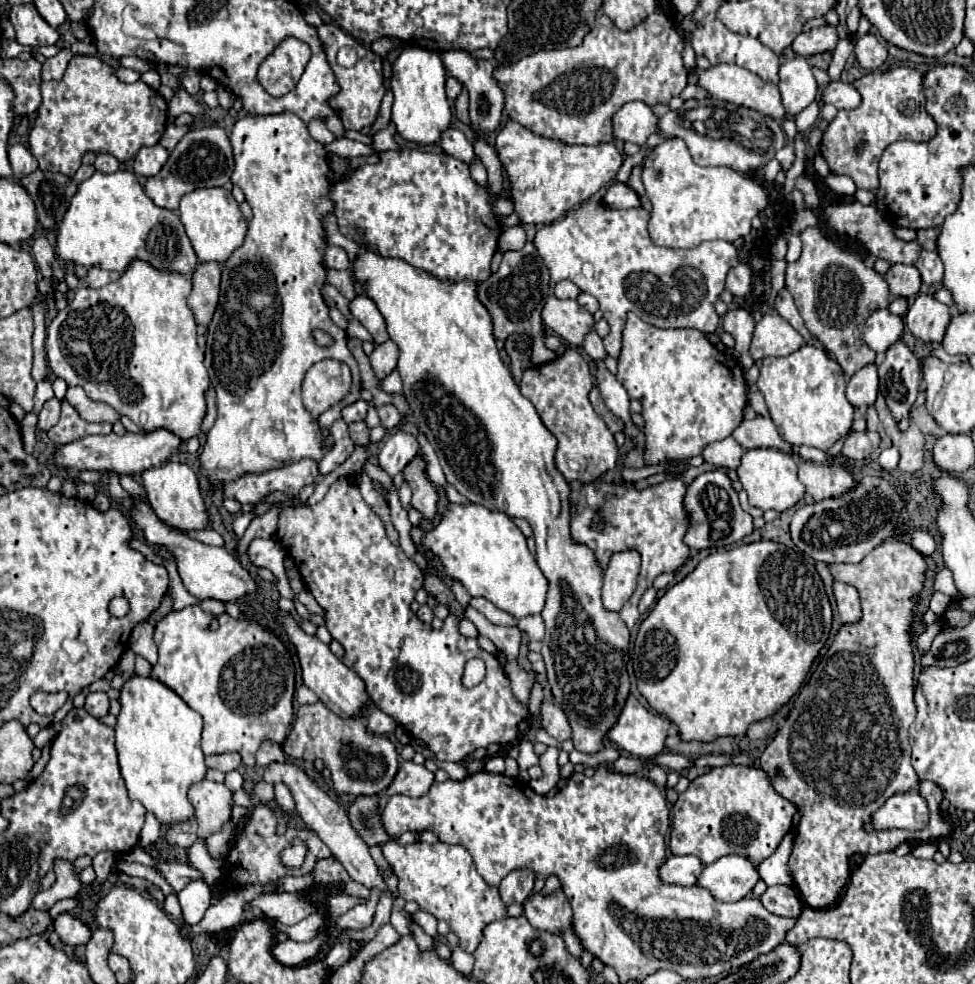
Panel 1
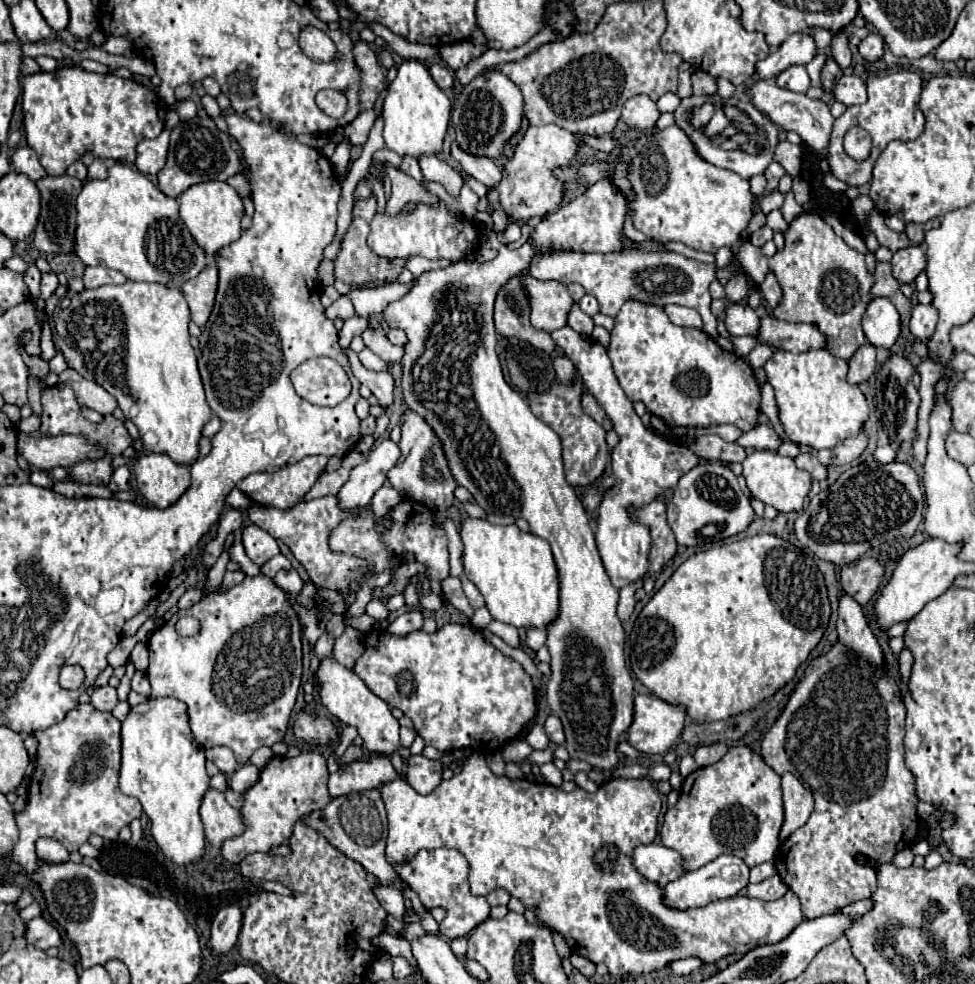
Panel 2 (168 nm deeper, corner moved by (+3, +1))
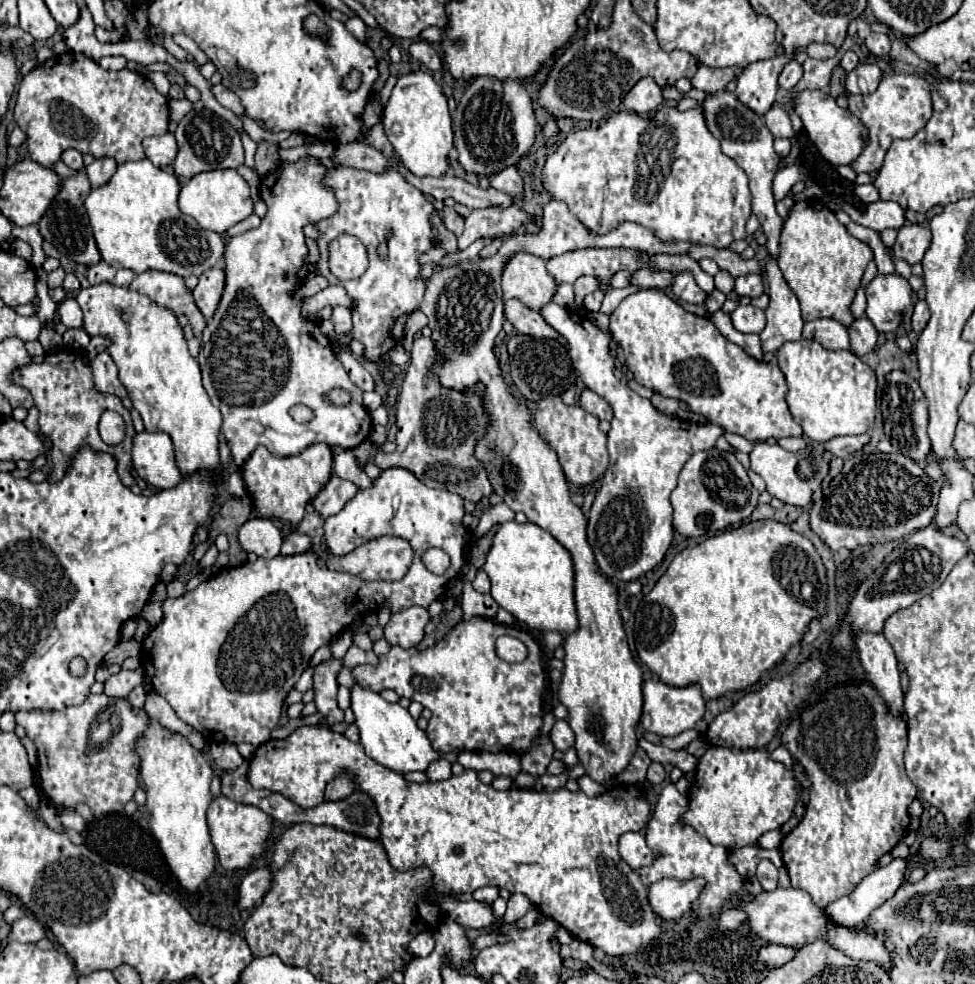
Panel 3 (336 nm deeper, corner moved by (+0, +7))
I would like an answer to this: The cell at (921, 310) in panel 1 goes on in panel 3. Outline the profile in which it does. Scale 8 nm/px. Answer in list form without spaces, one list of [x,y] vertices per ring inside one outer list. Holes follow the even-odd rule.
[[[917,301],[913,317],[911,317],[911,329],[917,331],[917,333],[921,333],[925,329],[927,321],[929,321],[929,307],[927,307],[925,301]]]

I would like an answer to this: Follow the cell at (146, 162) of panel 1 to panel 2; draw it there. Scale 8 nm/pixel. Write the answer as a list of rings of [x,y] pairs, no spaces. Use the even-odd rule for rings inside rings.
[[[164,128],[164,131],[156,139],[146,139],[138,143],[138,159],[136,167],[140,173],[154,177],[166,163],[166,151],[168,151],[168,139],[170,139],[171,130]]]

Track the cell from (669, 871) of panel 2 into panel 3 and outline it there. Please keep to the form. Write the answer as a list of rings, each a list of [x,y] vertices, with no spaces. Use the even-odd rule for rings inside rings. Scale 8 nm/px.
[[[623,833],[619,839],[619,855],[631,869],[651,865],[655,853],[649,849],[643,833]]]

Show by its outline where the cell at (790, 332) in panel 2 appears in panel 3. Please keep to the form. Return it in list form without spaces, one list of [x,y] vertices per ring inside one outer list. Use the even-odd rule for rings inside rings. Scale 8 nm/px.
[[[815,319],[805,323],[803,337],[819,341],[825,349],[851,349],[847,327],[835,319]]]

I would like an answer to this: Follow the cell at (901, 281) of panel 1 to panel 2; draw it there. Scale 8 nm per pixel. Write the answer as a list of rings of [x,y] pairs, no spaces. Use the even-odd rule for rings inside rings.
[[[910,245],[908,249],[896,251],[890,265],[892,265],[892,275],[900,285],[904,283],[912,285],[918,273],[924,271],[926,267],[926,253],[920,245]]]

